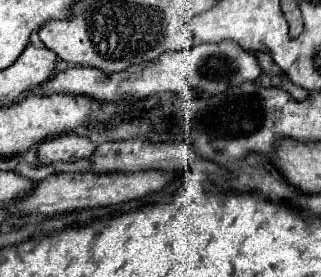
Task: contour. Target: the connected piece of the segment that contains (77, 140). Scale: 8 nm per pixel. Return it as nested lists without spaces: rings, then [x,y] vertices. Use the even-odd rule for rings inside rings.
[[[58,135],[52,139],[46,139],[38,145],[38,161],[42,165],[48,163],[56,163],[56,161],[76,161],[76,159],[84,159],[90,157],[94,153],[96,145],[82,135]]]

